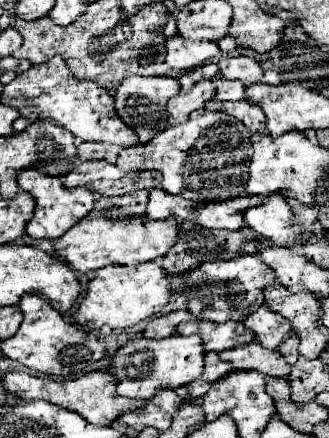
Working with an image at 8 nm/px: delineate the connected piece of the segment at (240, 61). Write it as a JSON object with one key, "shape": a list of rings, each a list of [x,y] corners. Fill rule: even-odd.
{"shape":[[[236,56],[236,58],[222,58],[218,62],[222,76],[228,80],[242,80],[242,82],[250,82],[250,84],[258,84],[262,82],[264,70],[262,66],[250,58],[250,56]]]}

